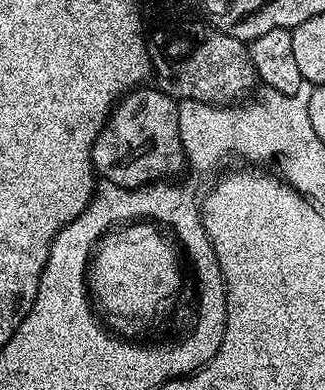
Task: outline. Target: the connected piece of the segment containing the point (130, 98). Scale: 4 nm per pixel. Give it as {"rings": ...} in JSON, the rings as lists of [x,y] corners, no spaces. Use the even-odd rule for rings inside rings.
{"rings":[[[151,85],[128,91],[111,108],[111,116],[93,145],[91,160],[106,182],[122,187],[146,187],[148,183],[175,177],[171,175],[185,167],[179,136],[179,103]]]}

